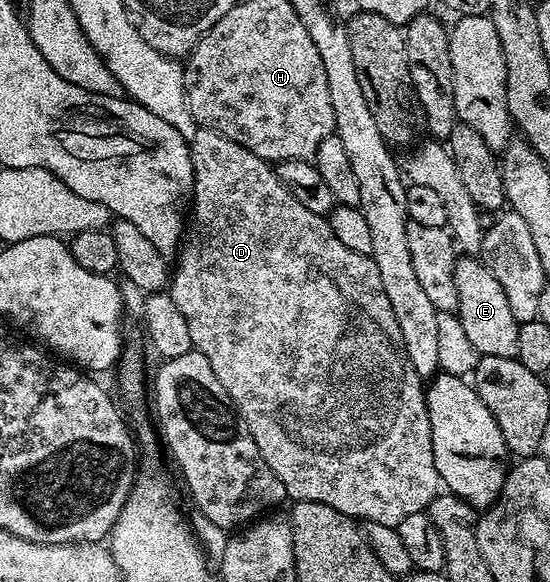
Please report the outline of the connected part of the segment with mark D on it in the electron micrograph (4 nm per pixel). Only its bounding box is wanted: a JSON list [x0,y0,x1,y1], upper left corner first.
[168,128,442,527]

